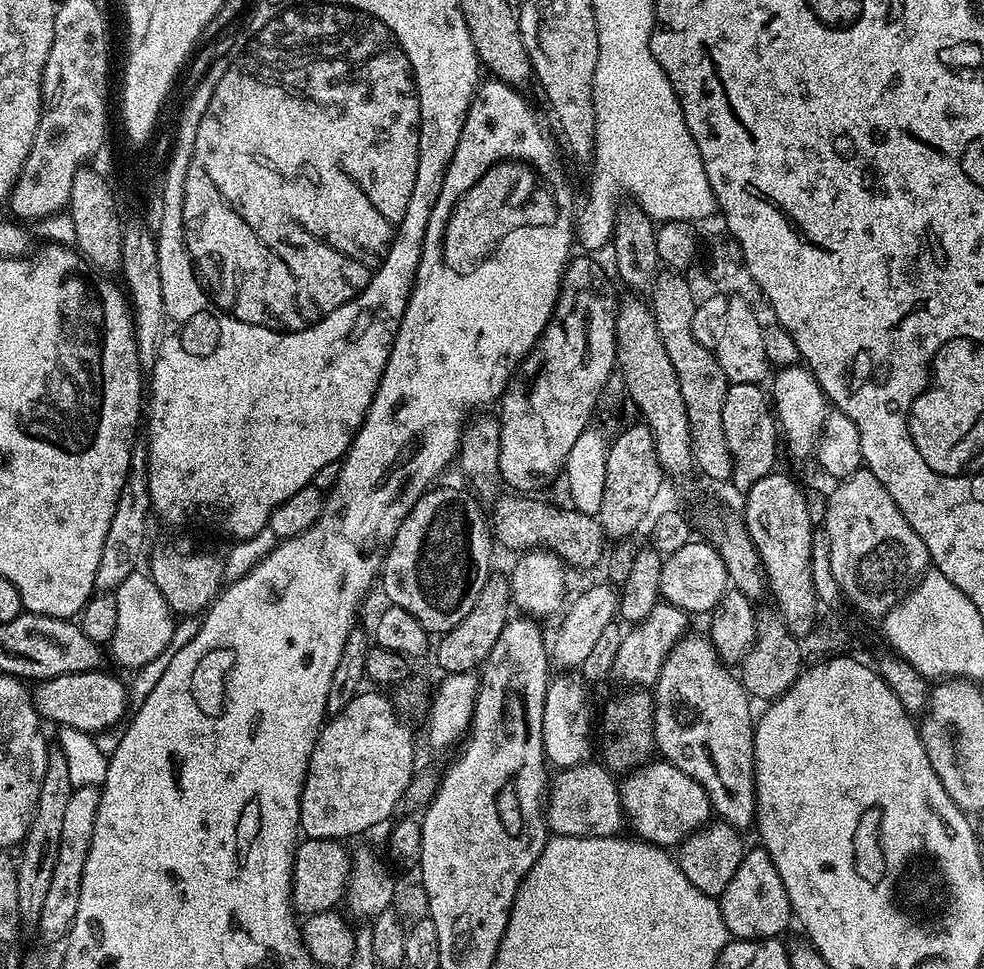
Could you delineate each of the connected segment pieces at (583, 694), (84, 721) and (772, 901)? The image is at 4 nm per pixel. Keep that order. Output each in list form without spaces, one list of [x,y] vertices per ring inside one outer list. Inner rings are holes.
[[[560,674],[546,690],[542,714],[542,742],[544,758],[553,769],[573,768],[585,763],[594,752],[594,712],[588,705],[589,685],[579,675]],[[556,677],[557,680],[556,680]]]
[[[104,671],[63,672],[58,678],[39,681],[32,692],[36,713],[45,721],[53,720],[56,726],[73,728],[79,732],[99,734],[115,729],[115,724],[120,719],[123,721],[129,711],[129,689],[125,682],[123,684],[118,677]]]
[[[763,846],[755,847],[749,847],[745,851],[742,862],[738,866],[738,874],[730,878],[730,886],[726,886],[724,893],[718,897],[722,910],[722,922],[726,922],[729,937],[738,940],[771,940],[784,934],[780,932],[786,931],[788,923],[793,923],[794,920],[790,898],[786,894],[786,886],[782,886],[782,878],[778,878],[778,870],[774,870],[774,862],[770,854]]]

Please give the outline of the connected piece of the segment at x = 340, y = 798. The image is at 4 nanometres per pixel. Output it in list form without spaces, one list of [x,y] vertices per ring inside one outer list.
[[[361,691],[338,715],[331,717],[320,730],[314,750],[310,754],[308,773],[300,795],[300,831],[309,840],[347,841],[347,836],[360,836],[376,828],[405,797],[408,783],[414,775],[412,763],[416,748],[412,745],[412,732],[396,721],[383,691]]]

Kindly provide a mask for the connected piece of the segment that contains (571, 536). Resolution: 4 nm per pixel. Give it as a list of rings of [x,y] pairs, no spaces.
[[[508,492],[493,501],[490,528],[499,547],[502,545],[508,550],[518,550],[517,552],[540,549],[552,551],[569,567],[582,570],[603,561],[606,537],[597,517],[582,514],[568,506],[558,508],[536,499],[540,498]]]

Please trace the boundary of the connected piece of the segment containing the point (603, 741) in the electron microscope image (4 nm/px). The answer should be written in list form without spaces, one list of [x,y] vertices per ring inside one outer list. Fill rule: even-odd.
[[[632,686],[627,690],[620,690],[616,697],[604,708],[604,713],[598,716],[598,752],[601,752],[602,763],[613,774],[627,774],[633,768],[649,763],[653,759],[656,739],[652,736],[652,719],[654,718],[654,699],[651,691],[640,686]]]

